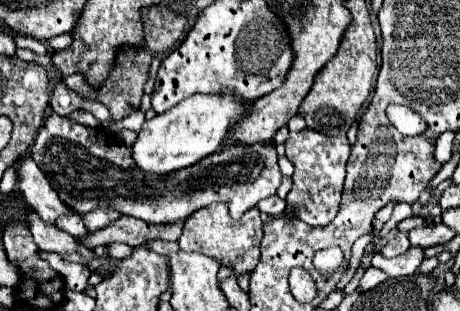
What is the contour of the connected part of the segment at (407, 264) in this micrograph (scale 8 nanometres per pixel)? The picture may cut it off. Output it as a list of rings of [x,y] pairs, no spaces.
[[[410,247],[404,255],[394,259],[388,259],[380,251],[376,251],[372,257],[372,267],[384,271],[388,277],[404,277],[404,275],[412,275],[420,267],[422,259],[424,259],[424,251],[420,247]]]

